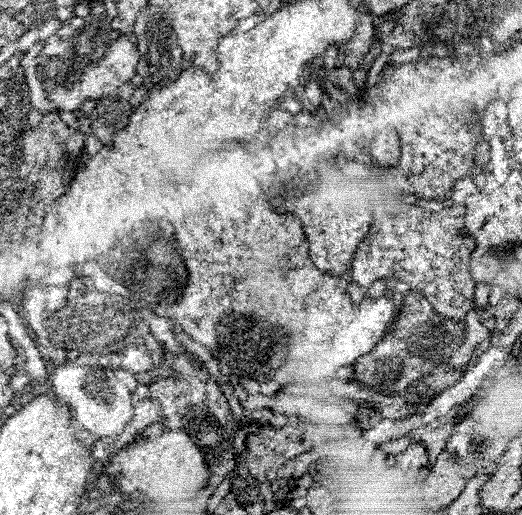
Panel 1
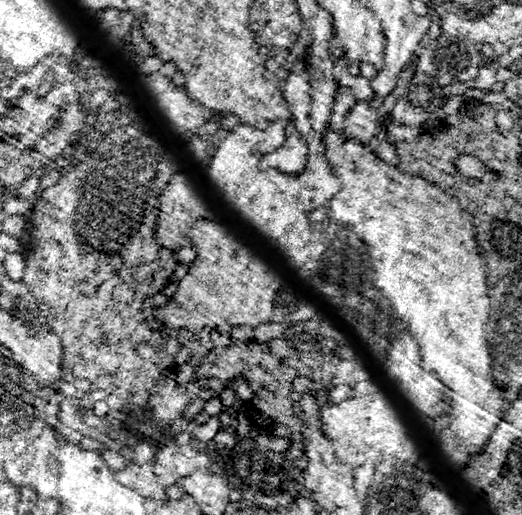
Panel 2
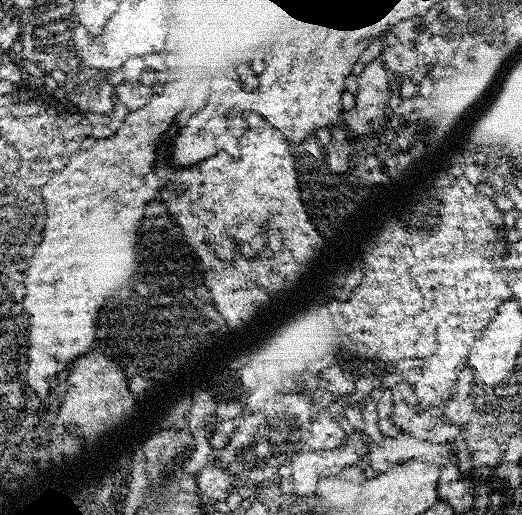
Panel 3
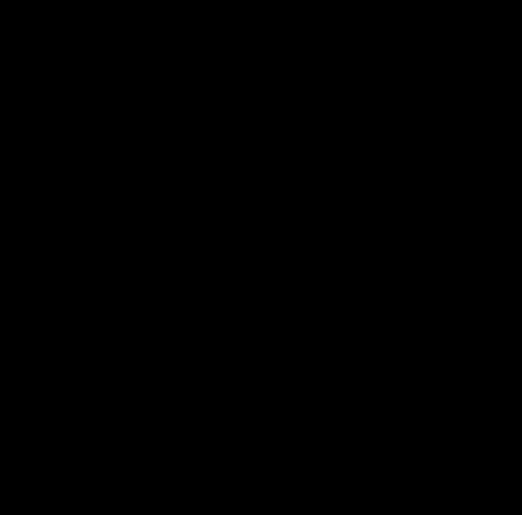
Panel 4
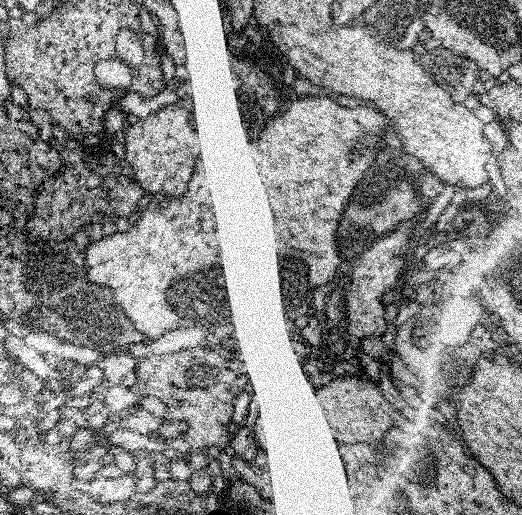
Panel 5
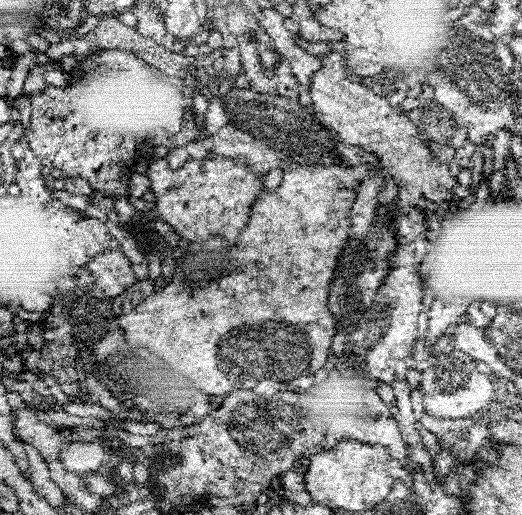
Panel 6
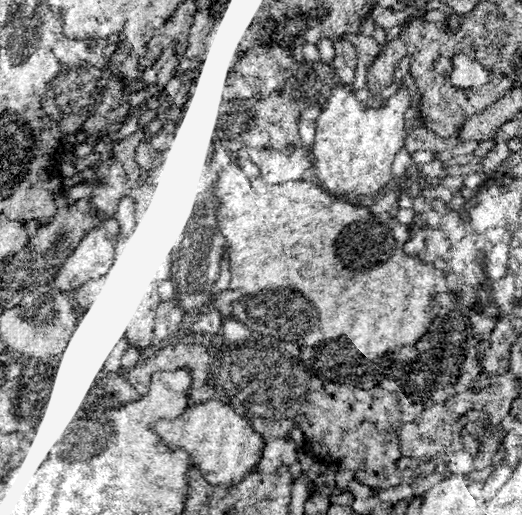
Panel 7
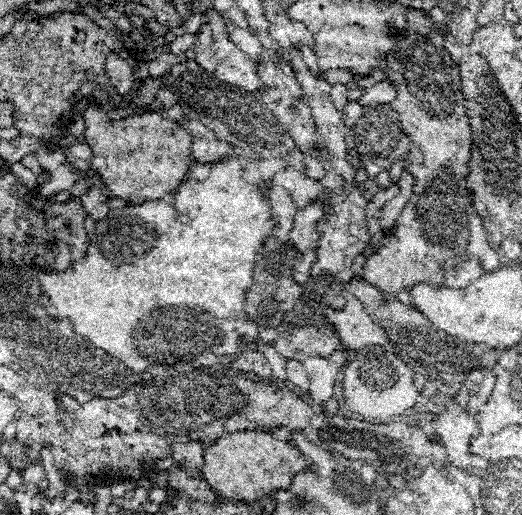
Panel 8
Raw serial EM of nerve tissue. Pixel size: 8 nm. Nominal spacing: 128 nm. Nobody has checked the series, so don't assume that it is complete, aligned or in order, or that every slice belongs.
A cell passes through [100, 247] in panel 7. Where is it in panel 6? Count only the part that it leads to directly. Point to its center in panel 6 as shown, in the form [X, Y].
[467, 338]

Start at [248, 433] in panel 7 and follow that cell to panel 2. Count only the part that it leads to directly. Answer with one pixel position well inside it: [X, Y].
[377, 428]

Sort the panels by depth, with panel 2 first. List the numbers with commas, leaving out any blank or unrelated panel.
2, 3, 1, 5, 6, 8, 7

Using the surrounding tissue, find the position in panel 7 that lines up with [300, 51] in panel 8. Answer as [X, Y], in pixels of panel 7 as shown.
[178, 34]

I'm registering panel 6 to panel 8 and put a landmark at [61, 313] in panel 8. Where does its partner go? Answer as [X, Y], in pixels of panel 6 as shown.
[138, 347]

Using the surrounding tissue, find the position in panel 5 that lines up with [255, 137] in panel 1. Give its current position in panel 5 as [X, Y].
[292, 82]

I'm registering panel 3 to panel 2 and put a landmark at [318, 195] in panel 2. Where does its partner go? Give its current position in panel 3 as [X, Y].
[172, 172]

